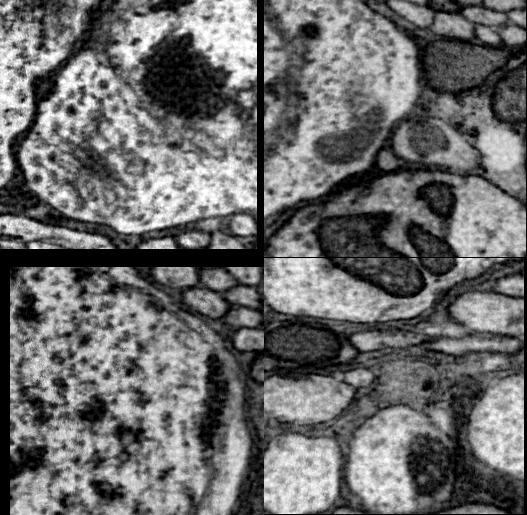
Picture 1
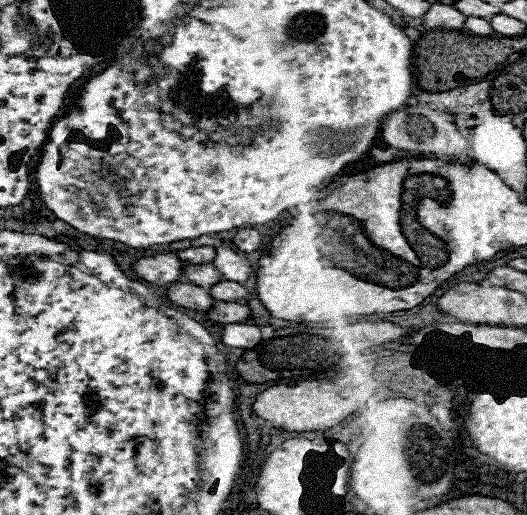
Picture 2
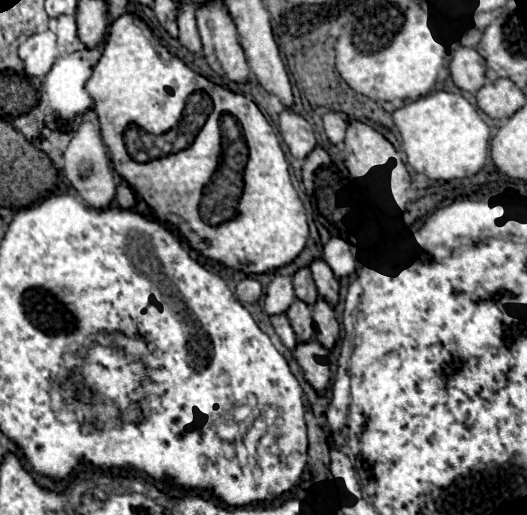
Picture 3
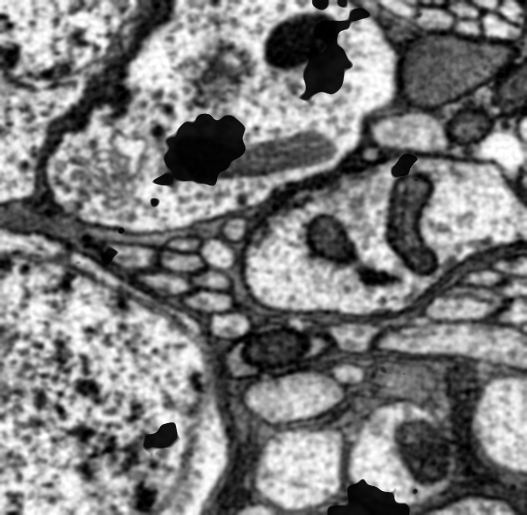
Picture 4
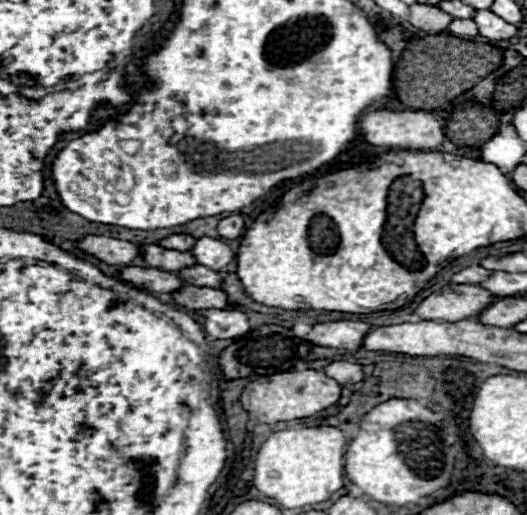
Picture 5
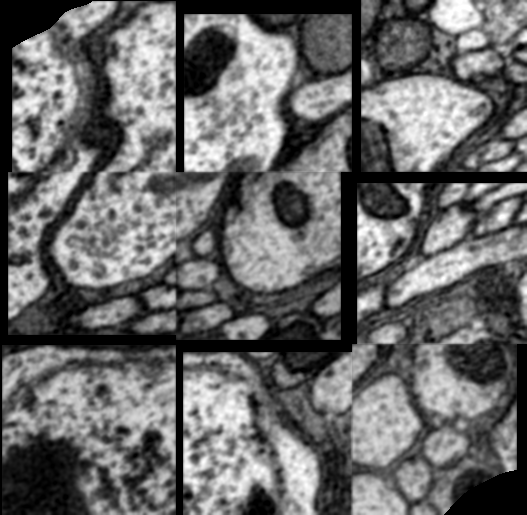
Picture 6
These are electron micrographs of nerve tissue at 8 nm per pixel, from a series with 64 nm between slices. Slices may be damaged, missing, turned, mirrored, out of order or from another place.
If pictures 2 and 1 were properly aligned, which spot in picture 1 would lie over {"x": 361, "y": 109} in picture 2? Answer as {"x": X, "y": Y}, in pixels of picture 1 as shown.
{"x": 362, "y": 115}

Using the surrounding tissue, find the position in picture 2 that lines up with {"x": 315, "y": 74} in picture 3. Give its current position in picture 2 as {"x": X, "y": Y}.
{"x": 407, "y": 373}

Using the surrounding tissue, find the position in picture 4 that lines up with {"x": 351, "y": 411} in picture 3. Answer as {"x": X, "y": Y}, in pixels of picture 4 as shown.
{"x": 88, "y": 274}

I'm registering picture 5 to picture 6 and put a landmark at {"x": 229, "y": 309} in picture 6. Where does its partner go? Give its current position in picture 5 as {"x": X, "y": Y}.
{"x": 218, "y": 297}

